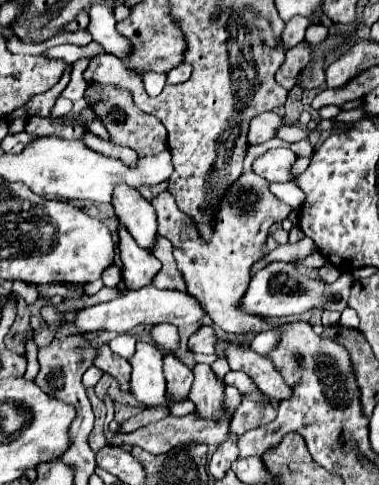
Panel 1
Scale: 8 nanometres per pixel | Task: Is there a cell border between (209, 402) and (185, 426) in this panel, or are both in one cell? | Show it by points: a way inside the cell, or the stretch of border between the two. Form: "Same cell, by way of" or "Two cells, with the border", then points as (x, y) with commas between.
Two cells, with the border (196, 411), (196, 413), (202, 413), (204, 417), (211, 417), (212, 419), (219, 417), (226, 387)

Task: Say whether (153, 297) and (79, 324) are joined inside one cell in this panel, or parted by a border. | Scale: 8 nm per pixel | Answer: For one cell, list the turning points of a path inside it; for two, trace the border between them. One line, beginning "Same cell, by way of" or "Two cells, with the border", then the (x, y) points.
Same cell, by way of (101, 310)

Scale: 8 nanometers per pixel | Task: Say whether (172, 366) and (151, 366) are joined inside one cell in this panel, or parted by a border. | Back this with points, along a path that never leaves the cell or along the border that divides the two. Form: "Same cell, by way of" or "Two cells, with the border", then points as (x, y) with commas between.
Two cells, with the border (163, 356), (163, 374), (166, 378), (167, 385), (166, 393), (169, 394), (170, 399), (174, 403)

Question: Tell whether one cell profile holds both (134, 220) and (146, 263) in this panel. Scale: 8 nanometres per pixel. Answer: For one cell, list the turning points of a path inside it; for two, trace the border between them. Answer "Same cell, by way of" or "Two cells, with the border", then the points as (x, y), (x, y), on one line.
Two cells, with the border (120, 221), (127, 227), (131, 236), (133, 236), (141, 248), (151, 251)

